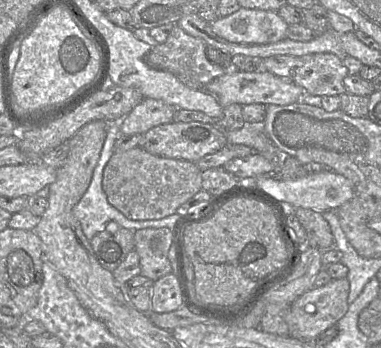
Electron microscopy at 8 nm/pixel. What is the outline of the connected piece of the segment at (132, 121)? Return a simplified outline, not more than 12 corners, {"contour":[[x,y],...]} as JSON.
{"contour":[[143,98],[120,120],[122,135],[170,123],[176,108]]}

